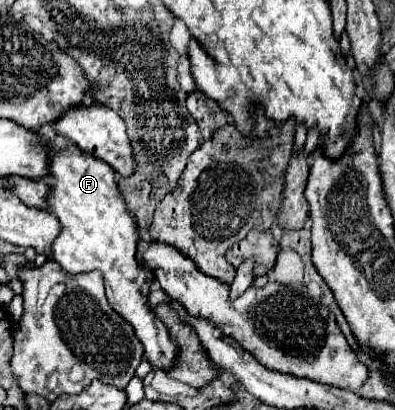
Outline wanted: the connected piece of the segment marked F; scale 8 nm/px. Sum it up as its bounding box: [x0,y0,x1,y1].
[48,137,178,371]

